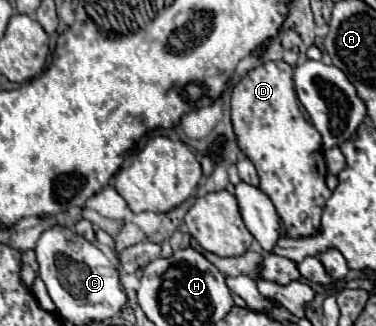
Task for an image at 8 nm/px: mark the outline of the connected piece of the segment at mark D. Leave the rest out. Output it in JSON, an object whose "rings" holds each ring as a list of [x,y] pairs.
{"rings":[[[268,61],[252,69],[232,89],[232,127],[242,153],[254,163],[264,191],[290,237],[308,237],[320,229],[322,209],[332,195],[326,187],[322,137],[300,111],[292,85],[292,67]]]}

